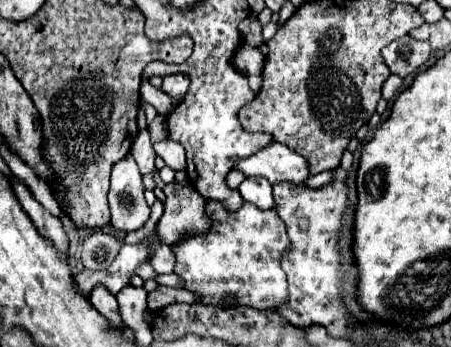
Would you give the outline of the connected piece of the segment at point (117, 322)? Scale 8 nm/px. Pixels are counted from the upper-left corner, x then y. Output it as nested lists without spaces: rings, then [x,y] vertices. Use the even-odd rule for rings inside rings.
[[[99,285],[97,289],[93,289],[89,301],[93,303],[93,307],[107,319],[109,327],[119,331],[123,329],[123,319],[121,319],[121,313],[119,313],[119,305],[117,305],[117,299],[115,295],[111,295],[103,285]]]

